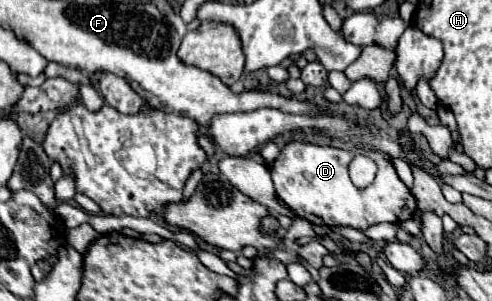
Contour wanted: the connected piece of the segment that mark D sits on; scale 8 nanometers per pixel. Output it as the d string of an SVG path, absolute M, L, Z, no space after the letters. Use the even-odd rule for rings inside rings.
M288 142L278 158L270 166L272 180L278 196L290 206L298 218L304 218L312 224L324 226L348 226L356 230L366 230L382 222L404 222L414 216L418 210L416 198L410 188L398 178L392 158L378 150L342 150L334 146L318 146L310 142ZM356 154L370 156L376 166L376 178L366 188L356 188L348 176L348 164Z

